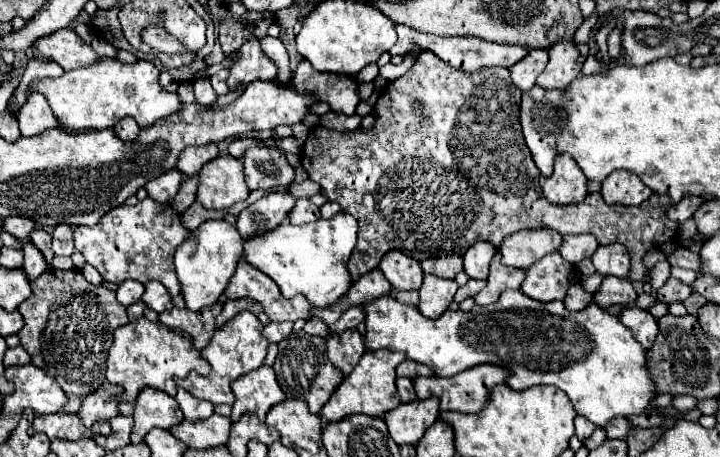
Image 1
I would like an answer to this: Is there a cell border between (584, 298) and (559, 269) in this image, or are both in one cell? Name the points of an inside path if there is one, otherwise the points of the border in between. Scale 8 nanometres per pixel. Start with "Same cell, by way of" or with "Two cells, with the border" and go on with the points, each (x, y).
Two cells, with the border (563, 300), (567, 296), (569, 289), (572, 288), (574, 284), (578, 284), (580, 282)

